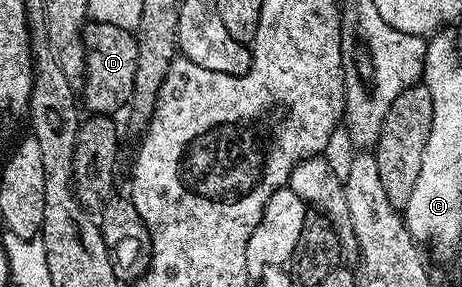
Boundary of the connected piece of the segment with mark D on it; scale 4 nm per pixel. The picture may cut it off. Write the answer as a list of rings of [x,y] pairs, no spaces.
[[[90,22],[82,30],[82,44],[86,48],[86,75],[80,84],[80,100],[85,111],[114,114],[117,108],[125,109],[130,103],[132,82],[136,82],[138,43],[134,32],[120,26]]]

